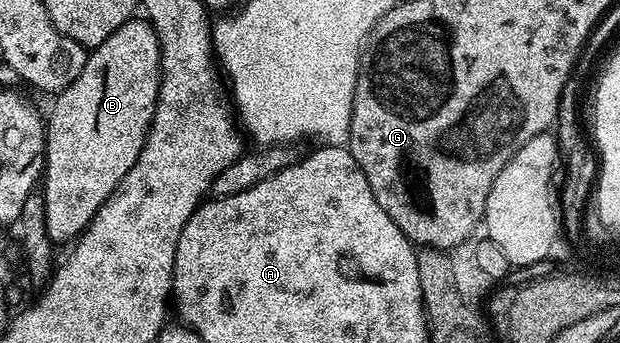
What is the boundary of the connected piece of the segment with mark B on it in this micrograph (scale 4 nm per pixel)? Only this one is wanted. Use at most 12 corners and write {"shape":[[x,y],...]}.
{"shape":[[126,21],[45,117],[43,213],[74,242],[145,147],[159,40]]}

